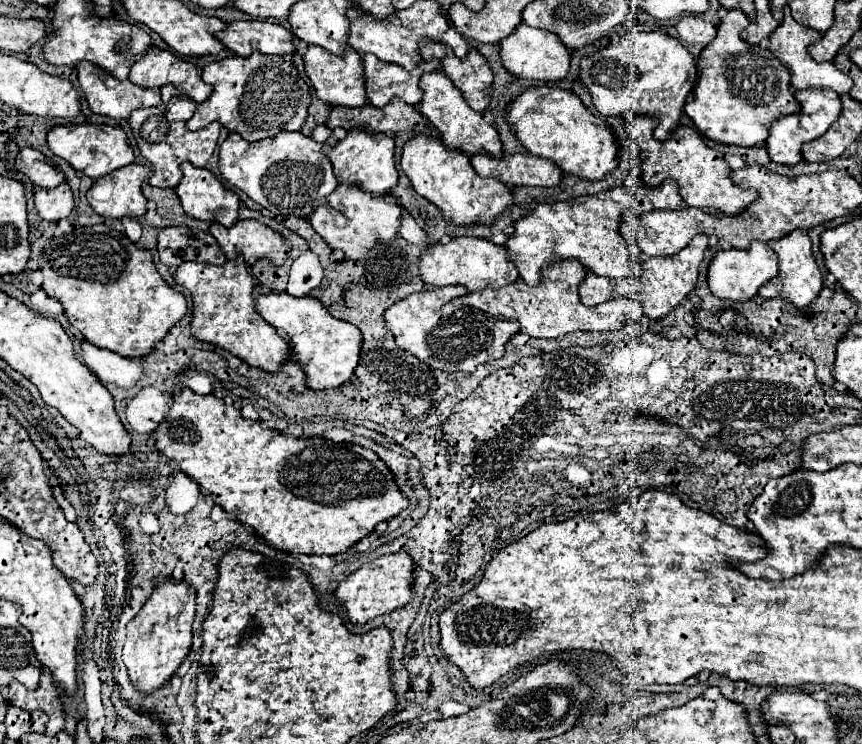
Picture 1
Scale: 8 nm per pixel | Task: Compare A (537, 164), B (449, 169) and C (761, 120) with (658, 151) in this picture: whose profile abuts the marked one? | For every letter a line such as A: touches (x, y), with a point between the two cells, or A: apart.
A: apart
B: apart
C: touches (696, 129)

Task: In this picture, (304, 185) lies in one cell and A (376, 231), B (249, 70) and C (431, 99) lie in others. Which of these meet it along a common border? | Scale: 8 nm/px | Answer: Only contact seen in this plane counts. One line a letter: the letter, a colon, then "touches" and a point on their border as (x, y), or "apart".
A: touches (325, 201)
B: touches (262, 138)
C: apart

